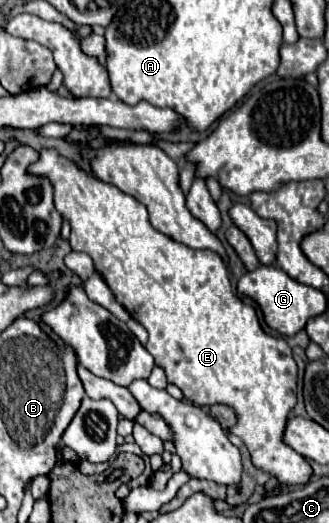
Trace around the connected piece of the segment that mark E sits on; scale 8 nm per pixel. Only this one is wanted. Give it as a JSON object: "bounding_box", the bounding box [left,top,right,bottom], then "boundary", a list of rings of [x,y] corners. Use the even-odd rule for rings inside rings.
{"bounding_box":[29,149,313,485],"boundary":[[[43,149],[39,161],[29,167],[33,175],[47,175],[55,189],[55,209],[71,223],[73,251],[91,255],[97,273],[107,281],[115,299],[137,319],[149,333],[145,349],[153,355],[155,363],[165,371],[167,383],[177,385],[183,397],[197,407],[215,403],[227,405],[237,413],[235,435],[251,453],[257,469],[277,477],[281,485],[305,485],[313,477],[313,469],[303,455],[285,445],[283,431],[289,413],[295,407],[297,391],[297,365],[291,347],[283,337],[269,337],[251,305],[245,305],[231,291],[229,269],[223,259],[213,251],[195,251],[171,237],[155,231],[149,223],[147,209],[131,195],[121,193],[117,187],[95,179],[81,171],[73,161],[61,157],[53,149]]]}

